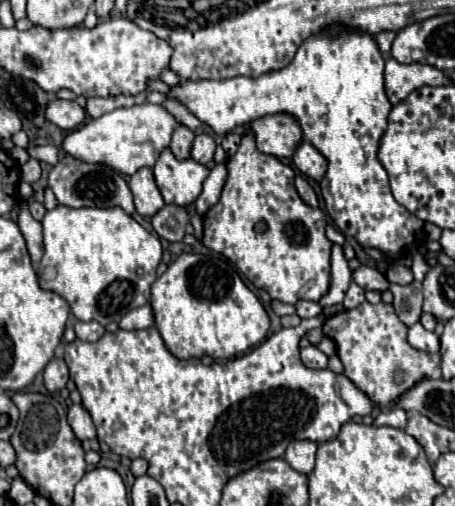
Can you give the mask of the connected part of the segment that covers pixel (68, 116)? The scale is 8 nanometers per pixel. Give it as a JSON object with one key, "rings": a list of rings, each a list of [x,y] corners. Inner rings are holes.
{"rings":[[[54,100],[46,108],[46,118],[54,122],[62,130],[76,130],[86,120],[86,110],[78,106],[78,102],[66,102],[66,100]]]}

